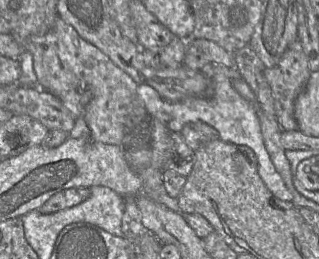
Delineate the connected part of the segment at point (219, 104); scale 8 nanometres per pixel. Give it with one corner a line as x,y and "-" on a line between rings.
211,64
204,72
210,77
213,85
213,95
209,98
188,97
179,102
171,102
163,99
153,87
146,84
139,84
137,92
151,118
166,123
171,132
180,133
183,126
190,122
204,122
218,132
220,140
249,147
257,158
258,174
269,191
278,199
292,202
293,196
277,172
265,148
255,106
244,99
232,86
233,79
239,76
236,68

